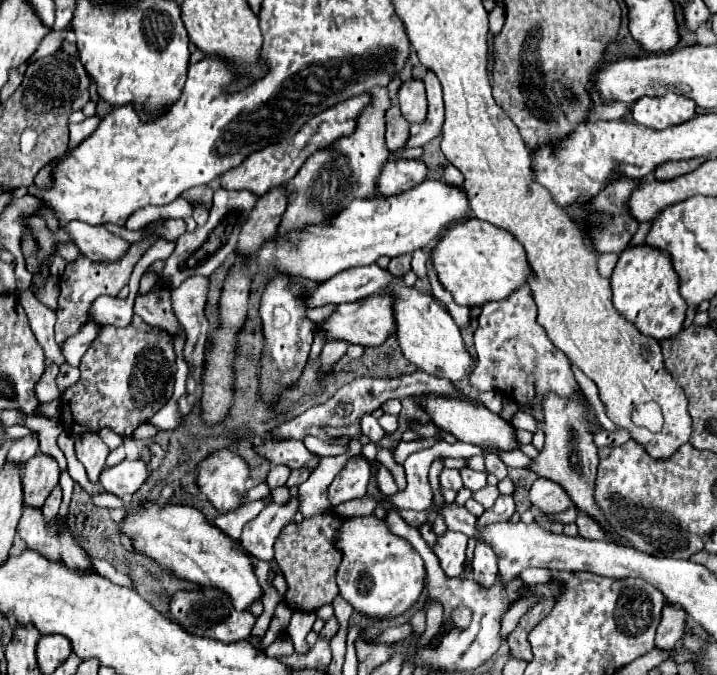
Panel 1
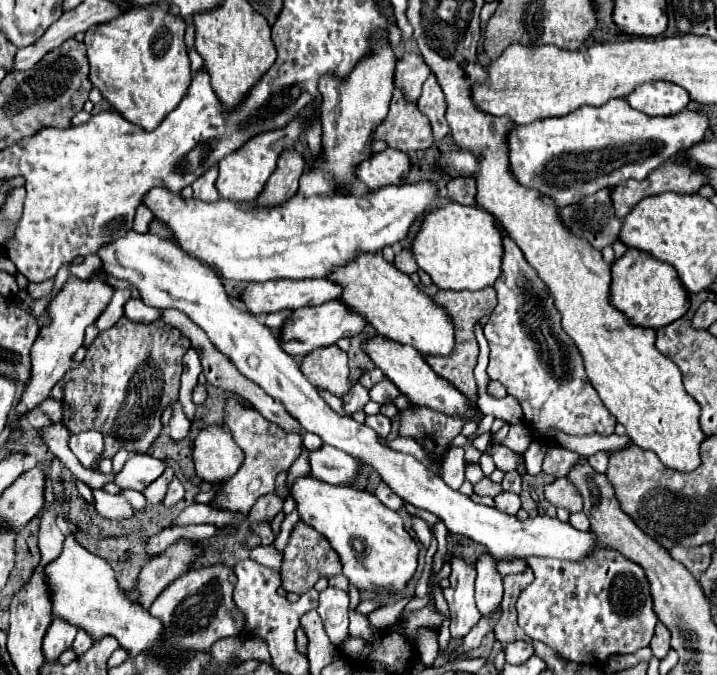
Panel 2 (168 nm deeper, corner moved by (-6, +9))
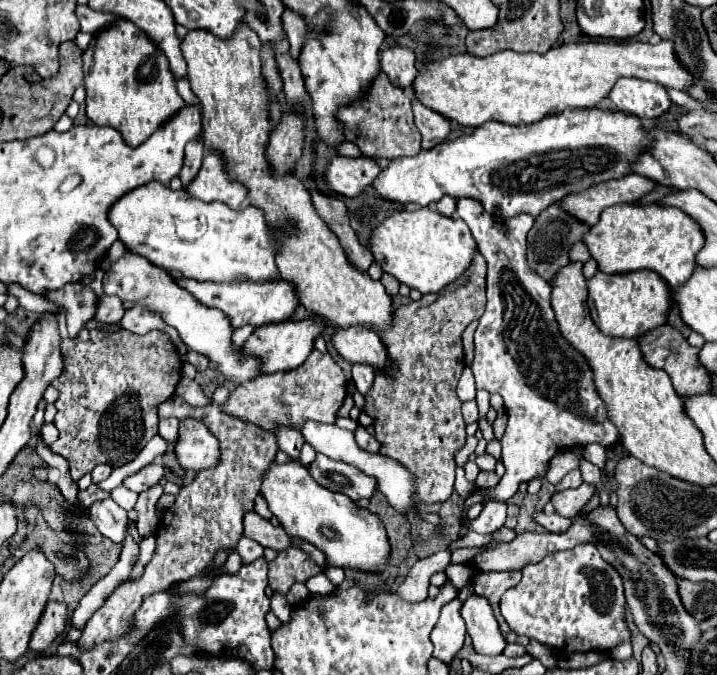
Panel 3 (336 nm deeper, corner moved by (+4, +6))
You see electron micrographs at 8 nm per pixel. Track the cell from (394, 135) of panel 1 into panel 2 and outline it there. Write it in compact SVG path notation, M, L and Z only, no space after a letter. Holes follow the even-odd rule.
M395 89L393 93L387 121L379 125L379 129L375 131L375 139L381 139L389 147L395 147L405 153L427 149L427 145L433 143L431 125L427 117L419 113L415 103L405 101L399 89Z

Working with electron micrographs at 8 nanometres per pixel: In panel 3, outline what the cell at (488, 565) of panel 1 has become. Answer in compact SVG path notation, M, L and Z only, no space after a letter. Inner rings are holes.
M471 596L461 606L461 616L467 626L467 634L473 640L473 648L483 656L497 656L505 650L507 642L499 632L499 624L493 616L489 602L483 596Z

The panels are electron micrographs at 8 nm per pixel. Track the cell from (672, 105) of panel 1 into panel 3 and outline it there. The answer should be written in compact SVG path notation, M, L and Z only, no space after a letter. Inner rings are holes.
M621 78L609 92L611 104L637 118L657 118L665 114L671 106L669 94L663 86L641 80L641 78Z

